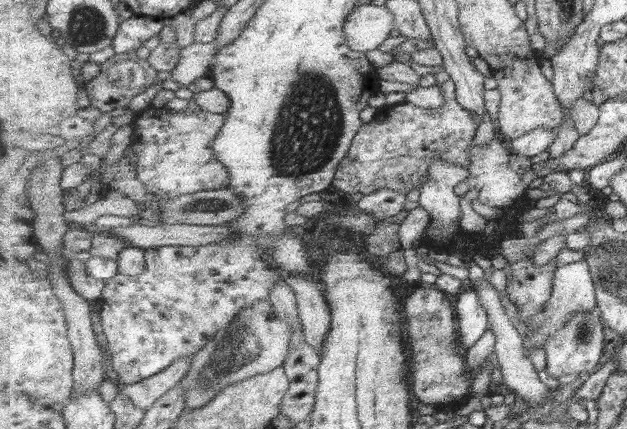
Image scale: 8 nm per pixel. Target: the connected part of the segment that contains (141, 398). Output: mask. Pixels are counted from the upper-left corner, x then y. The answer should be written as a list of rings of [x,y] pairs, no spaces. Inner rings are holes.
[[[192,355],[183,356],[164,371],[146,380],[136,384],[122,385],[119,392],[132,399],[132,403],[136,407],[148,410],[154,406],[156,401],[166,395],[176,383],[180,383],[184,379],[184,376],[190,371],[192,362]]]

